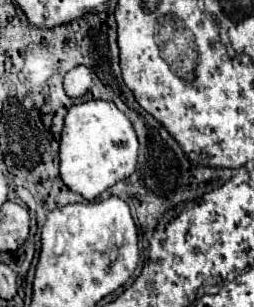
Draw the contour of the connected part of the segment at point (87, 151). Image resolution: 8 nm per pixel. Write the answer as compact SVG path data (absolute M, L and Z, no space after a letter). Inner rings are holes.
M84 101L68 111L59 149L60 177L68 189L80 193L84 199L96 199L136 169L137 157L136 131L112 101Z

